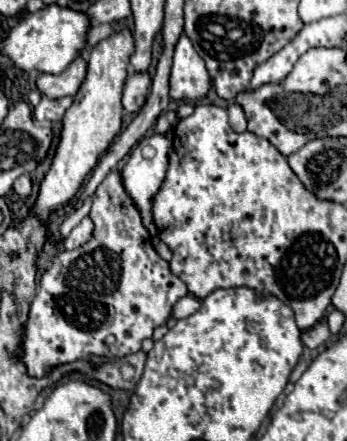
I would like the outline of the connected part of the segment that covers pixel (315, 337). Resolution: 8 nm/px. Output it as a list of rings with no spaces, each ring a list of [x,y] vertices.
[[[323,318],[308,330],[303,331],[301,337],[303,344],[310,349],[316,349],[324,344],[331,337],[326,318]]]

